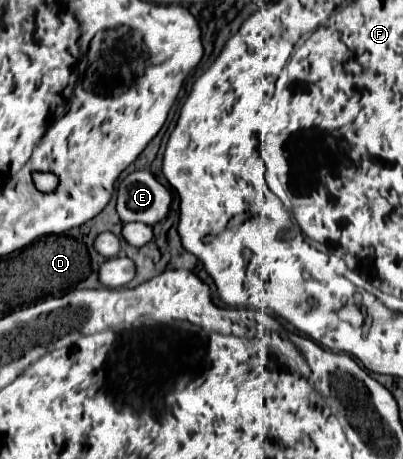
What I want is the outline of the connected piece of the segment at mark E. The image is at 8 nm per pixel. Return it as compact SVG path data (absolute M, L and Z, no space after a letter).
M148 169L126 175L116 193L116 211L122 221L140 221L154 225L162 221L170 209L172 197Z

